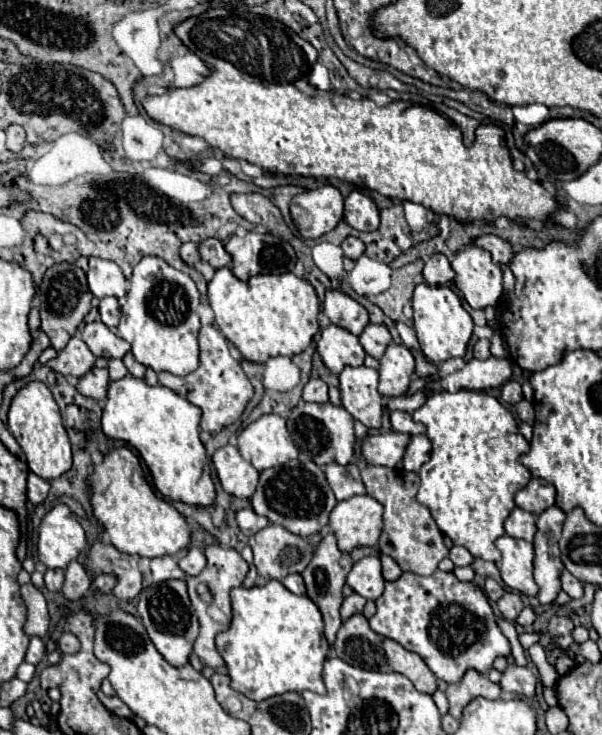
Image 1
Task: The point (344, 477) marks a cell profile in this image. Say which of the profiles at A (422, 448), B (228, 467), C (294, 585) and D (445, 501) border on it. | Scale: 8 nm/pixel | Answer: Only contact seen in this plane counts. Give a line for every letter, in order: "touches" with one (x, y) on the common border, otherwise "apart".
A: apart
B: apart
C: apart
D: apart

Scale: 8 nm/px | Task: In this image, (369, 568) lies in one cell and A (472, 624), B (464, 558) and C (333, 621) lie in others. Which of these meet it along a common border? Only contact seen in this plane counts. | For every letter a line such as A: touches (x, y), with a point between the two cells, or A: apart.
A: touches (381, 593)
B: apart
C: touches (348, 572)

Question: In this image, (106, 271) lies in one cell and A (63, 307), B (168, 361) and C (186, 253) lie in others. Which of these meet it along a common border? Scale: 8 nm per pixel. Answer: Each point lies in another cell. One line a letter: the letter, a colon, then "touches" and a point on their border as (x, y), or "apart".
A: touches (89, 287)
B: touches (127, 286)
C: apart

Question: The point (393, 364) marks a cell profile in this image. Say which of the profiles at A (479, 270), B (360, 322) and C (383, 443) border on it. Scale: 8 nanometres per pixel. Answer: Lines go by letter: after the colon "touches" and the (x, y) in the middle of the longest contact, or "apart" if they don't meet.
A: apart
B: apart
C: apart

